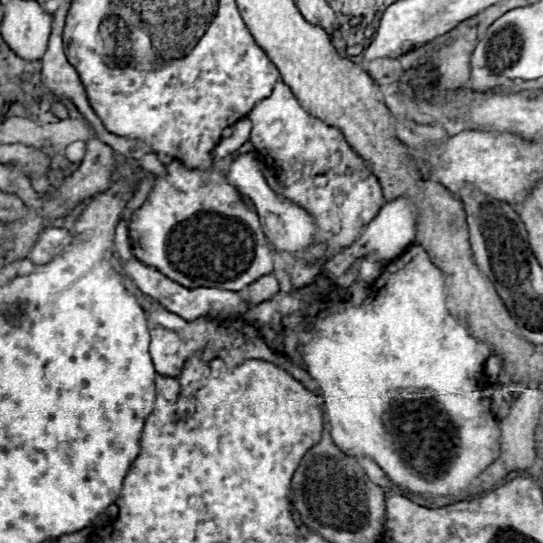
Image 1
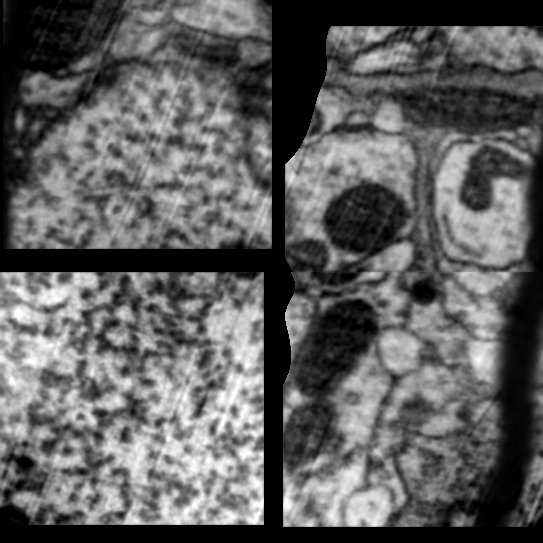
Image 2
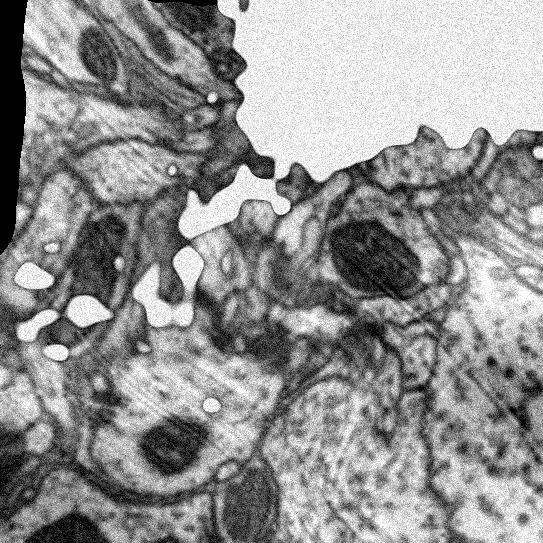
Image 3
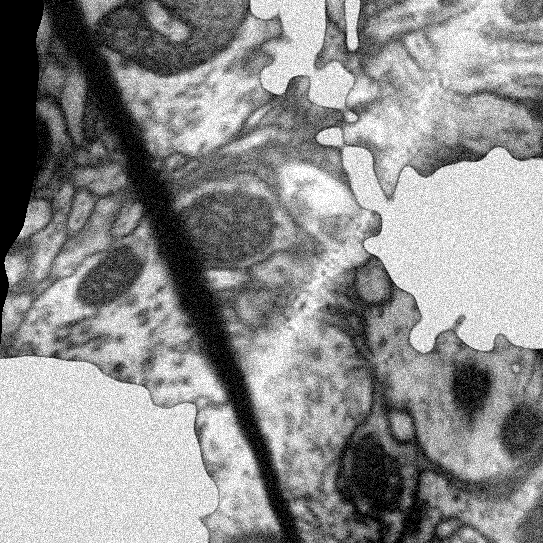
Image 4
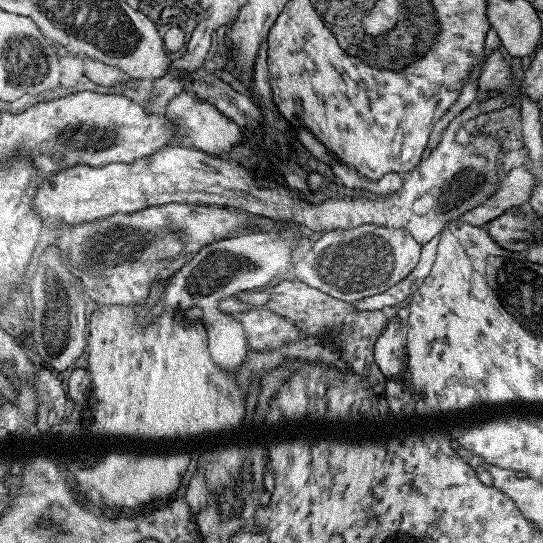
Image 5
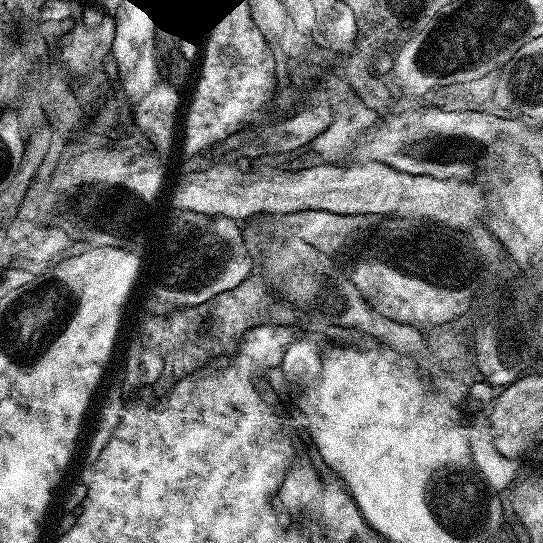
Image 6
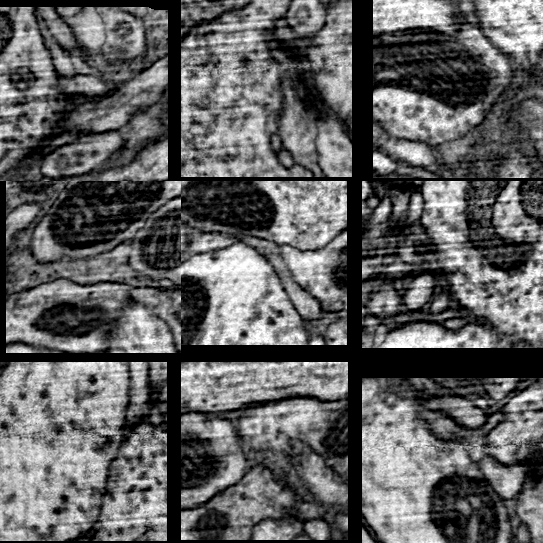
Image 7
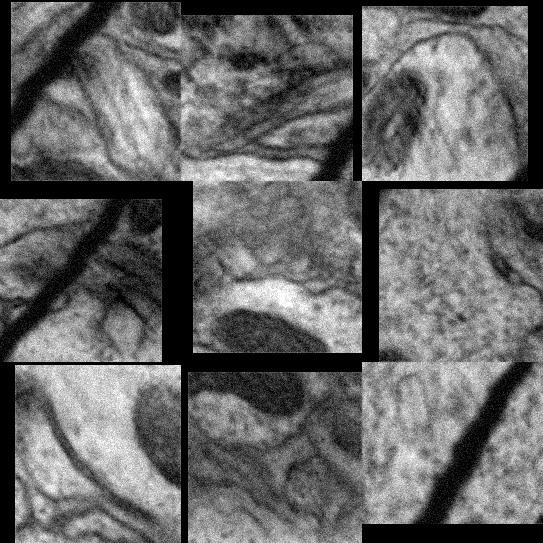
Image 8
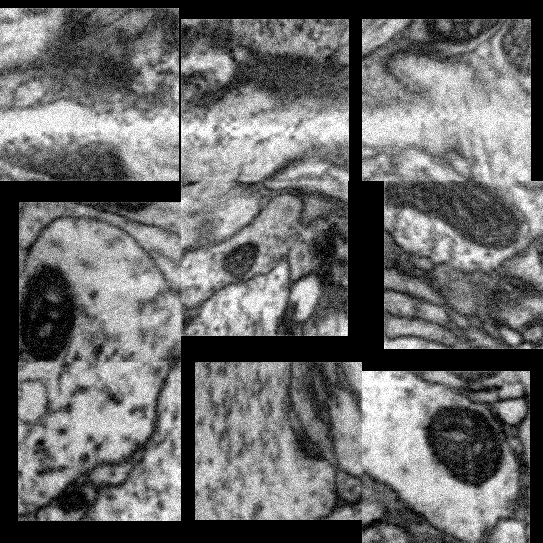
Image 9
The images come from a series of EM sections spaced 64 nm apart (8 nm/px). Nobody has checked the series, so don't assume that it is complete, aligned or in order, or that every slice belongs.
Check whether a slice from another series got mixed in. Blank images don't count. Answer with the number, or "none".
2

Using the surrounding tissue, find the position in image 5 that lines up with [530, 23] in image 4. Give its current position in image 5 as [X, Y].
[28, 90]

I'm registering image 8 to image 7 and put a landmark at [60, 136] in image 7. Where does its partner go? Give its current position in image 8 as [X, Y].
[294, 110]

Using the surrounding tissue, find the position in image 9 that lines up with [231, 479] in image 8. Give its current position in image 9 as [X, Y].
[420, 293]

